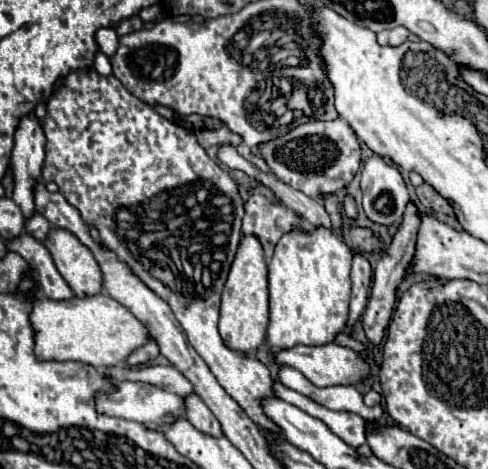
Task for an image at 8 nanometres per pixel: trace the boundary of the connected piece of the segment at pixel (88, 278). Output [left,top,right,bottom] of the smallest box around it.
[45,230,103,298]

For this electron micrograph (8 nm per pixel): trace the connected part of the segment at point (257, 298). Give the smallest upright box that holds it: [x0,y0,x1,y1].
[219,236,269,356]

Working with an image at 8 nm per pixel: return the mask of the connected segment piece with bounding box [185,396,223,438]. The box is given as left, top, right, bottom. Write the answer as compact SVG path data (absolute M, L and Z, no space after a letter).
M189 396L185 398L185 404L187 404L187 414L185 418L203 434L207 436L215 436L215 438L221 438L223 436L223 430L219 426L219 422L215 422L215 416L211 414L211 410L203 404L203 400L199 396Z

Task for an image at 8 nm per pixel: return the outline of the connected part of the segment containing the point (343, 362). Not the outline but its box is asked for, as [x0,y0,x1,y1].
[275,344,371,388]

